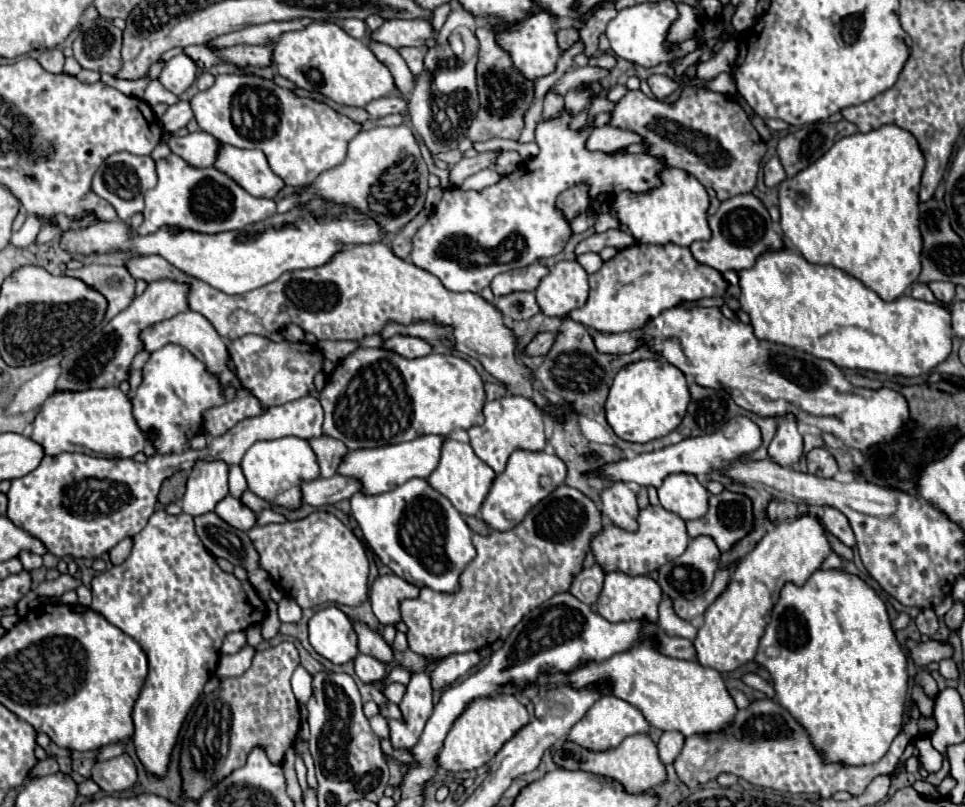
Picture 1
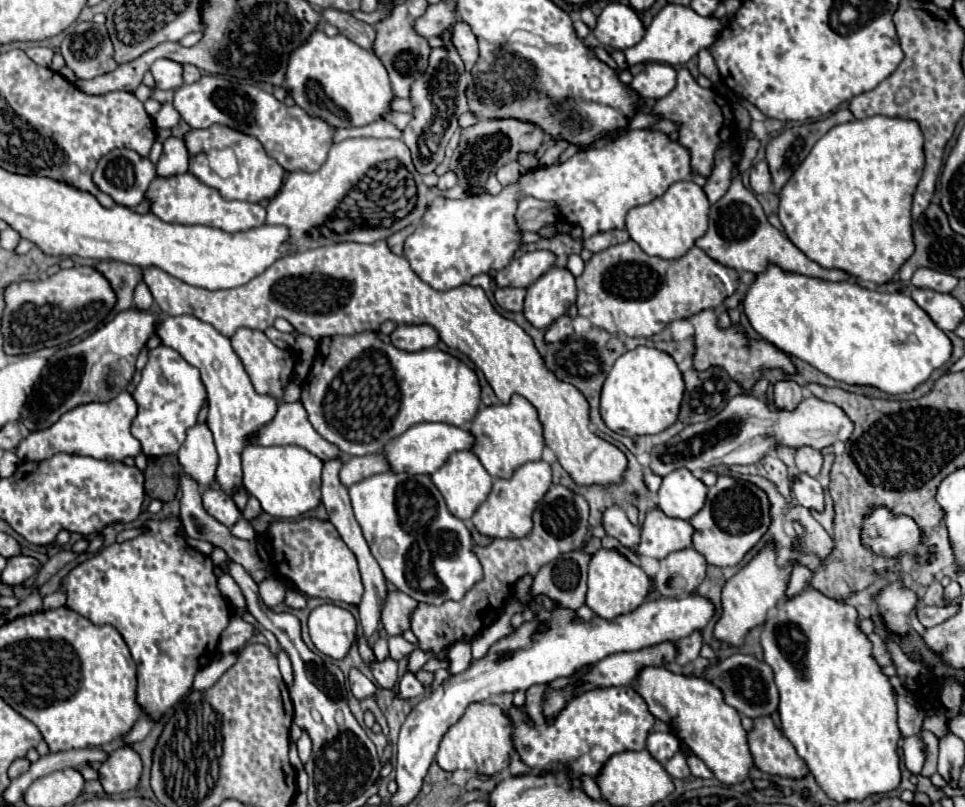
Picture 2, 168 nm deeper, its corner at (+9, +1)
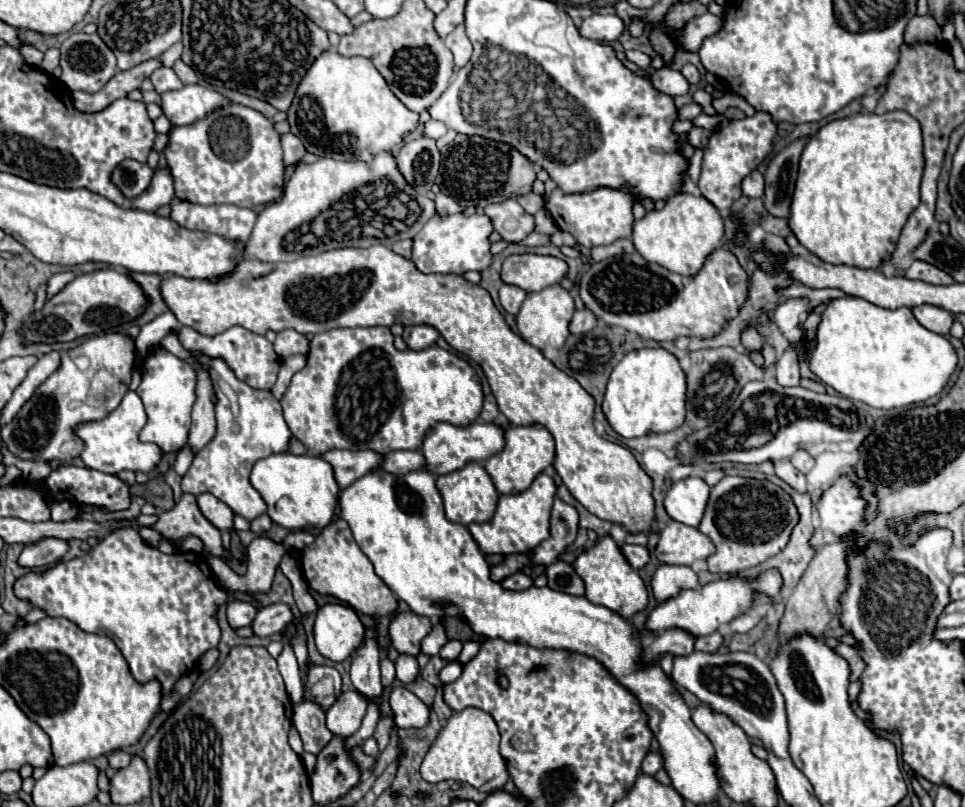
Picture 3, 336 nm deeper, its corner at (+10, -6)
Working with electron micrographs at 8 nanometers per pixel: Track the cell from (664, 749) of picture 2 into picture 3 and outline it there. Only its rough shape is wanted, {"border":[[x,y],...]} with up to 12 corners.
{"border":[[649,752],[641,772],[653,776],[663,768],[661,752]]}

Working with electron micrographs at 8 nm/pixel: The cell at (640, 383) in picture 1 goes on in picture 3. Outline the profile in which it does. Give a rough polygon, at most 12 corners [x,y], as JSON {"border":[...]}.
{"border":[[663,348],[629,352],[603,412],[623,438],[685,420],[685,374]]}

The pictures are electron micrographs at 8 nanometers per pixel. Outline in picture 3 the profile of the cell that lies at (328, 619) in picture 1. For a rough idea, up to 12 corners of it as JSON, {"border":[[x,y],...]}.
{"border":[[341,604],[317,610],[317,650],[349,658],[365,638],[357,614]]}

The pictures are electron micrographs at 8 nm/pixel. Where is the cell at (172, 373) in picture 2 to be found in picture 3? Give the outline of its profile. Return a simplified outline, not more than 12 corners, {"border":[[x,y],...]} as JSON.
{"border":[[157,348],[137,388],[141,442],[179,452],[191,428],[197,372]]}

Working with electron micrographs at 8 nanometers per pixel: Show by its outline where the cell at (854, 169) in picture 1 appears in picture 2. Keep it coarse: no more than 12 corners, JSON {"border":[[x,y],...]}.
{"border":[[916,121],[832,127],[780,193],[788,239],[884,285],[912,255]]}

